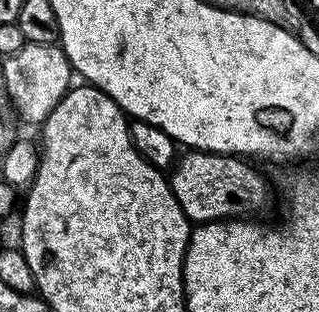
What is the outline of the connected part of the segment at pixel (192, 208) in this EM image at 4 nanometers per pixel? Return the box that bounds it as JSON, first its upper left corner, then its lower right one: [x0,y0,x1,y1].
[167,149,269,225]

